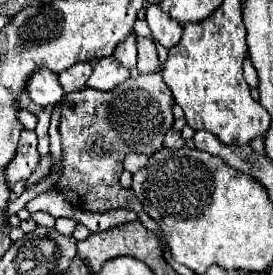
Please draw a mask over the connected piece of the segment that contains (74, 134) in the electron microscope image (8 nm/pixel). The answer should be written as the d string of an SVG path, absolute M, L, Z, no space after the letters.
M161 74L129 78L113 92L97 92L91 88L83 88L79 92L67 94L63 104L63 116L59 122L63 156L61 174L55 182L55 190L77 210L133 210L137 212L139 222L161 238L163 232L159 230L155 220L151 220L149 214L143 210L143 204L135 196L135 192L119 184L119 176L123 172L123 158L129 152L153 154L163 146L163 136L173 124L171 104L175 102Z

